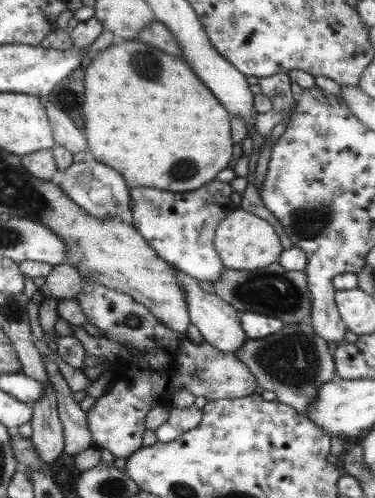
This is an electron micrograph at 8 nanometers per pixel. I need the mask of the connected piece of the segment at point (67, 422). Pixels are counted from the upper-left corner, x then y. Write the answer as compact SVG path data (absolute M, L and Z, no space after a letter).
M46 358L46 361L43 361L43 366L51 385L55 389L57 416L64 440L63 453L75 456L92 447L93 439L87 428L87 415L72 400L72 394L62 375L58 372L56 364Z

